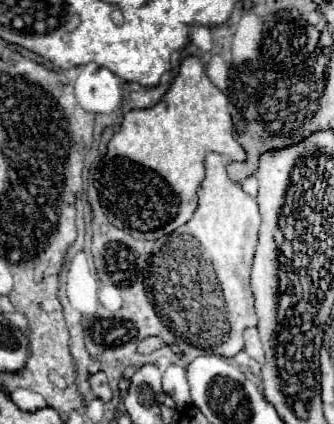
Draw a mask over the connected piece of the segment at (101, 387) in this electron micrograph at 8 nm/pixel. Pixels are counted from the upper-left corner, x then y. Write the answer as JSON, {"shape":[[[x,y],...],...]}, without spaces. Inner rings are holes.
{"shape":[[[97,372],[97,374],[91,374],[89,376],[89,384],[91,384],[91,390],[97,398],[101,400],[109,400],[111,398],[111,390],[109,390],[109,384],[107,384],[107,376],[103,372]]]}

